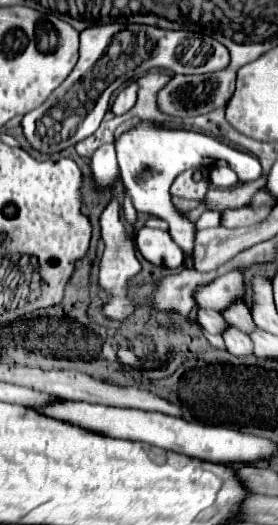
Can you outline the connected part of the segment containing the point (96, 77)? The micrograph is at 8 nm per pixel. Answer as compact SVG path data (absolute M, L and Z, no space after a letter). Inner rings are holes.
M102 24L80 32L80 60L70 78L64 80L50 98L28 112L22 120L24 134L32 148L54 154L94 134L108 112L114 90L128 86L152 68L172 70L176 74L206 74L228 66L226 46L210 36L186 30L164 30L144 24Z

